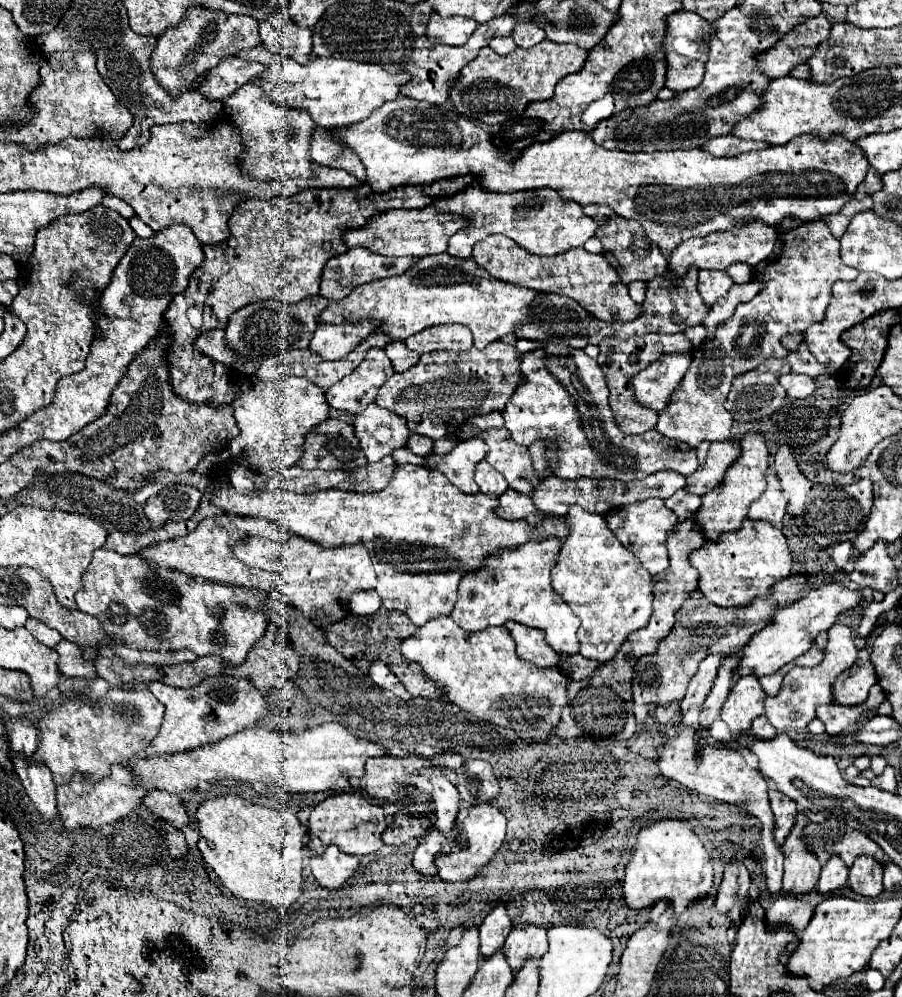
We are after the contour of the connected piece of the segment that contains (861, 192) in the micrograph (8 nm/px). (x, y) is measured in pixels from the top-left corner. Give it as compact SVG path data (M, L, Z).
M871 167L869 173L867 173L867 177L865 177L865 181L859 185L859 189L857 189L857 193L855 193L855 199L863 199L863 197L873 195L873 193L877 193L877 191L881 191L881 189L883 189L881 175Z

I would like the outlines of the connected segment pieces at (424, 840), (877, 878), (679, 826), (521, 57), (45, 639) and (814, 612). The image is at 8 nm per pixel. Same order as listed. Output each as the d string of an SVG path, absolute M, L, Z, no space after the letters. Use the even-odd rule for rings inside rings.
M431 827L429 833L425 833L419 839L417 849L413 851L413 867L423 875L423 877L433 877L437 875L437 867L435 867L435 857L443 853L449 855L451 853L451 845L447 841L447 837L443 833L439 833L435 827Z
M857 857L853 867L849 869L849 887L851 891L877 897L883 891L883 867L873 857Z
M659 821L639 831L633 857L625 869L623 895L631 909L653 907L659 901L669 903L675 915L683 913L693 901L709 895L713 887L713 867L707 849L685 821Z
M543 39L539 45L531 49L515 49L511 55L497 55L493 49L483 47L479 57L471 61L455 81L455 89L451 89L451 103L465 117L495 125L503 123L511 117L519 117L529 103L545 101L553 97L555 85L569 73L577 73L587 59L587 51L577 45L555 45L553 41Z
M27 619L25 627L27 627L27 631L29 631L39 643L43 643L43 645L47 645L47 647L55 647L55 645L63 639L59 633L55 633L55 629L51 629L51 627L43 625L41 621L35 621L35 619Z
M827 583L817 589L811 589L809 597L797 601L795 605L779 609L779 613L775 613L775 625L767 625L767 629L761 629L759 633L755 633L755 637L751 637L751 641L741 649L739 667L737 667L739 675L741 677L773 675L783 665L803 655L811 647L811 639L815 639L821 631L831 629L831 625L837 621L837 617L843 611L857 607L859 599L861 599L859 591L847 589L841 583Z

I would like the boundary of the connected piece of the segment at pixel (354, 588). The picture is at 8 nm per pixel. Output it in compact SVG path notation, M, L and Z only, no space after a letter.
M291 535L287 543L273 543L261 537L251 537L251 541L245 541L243 545L239 545L239 549L235 549L235 555L239 555L245 565L255 565L277 577L279 587L273 591L264 591L268 594L266 601L275 599L299 609L303 617L309 619L315 627L325 627L317 619L317 611L323 611L329 625L333 625L351 615L349 599L353 593L375 589L377 584L377 575L363 545L323 549L321 545L295 535Z

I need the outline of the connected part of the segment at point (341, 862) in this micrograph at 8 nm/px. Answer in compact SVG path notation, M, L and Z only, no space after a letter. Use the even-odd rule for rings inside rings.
M329 847L323 857L311 855L311 869L317 883L323 889L341 889L351 883L351 879L361 869L361 859L341 853L335 847Z

